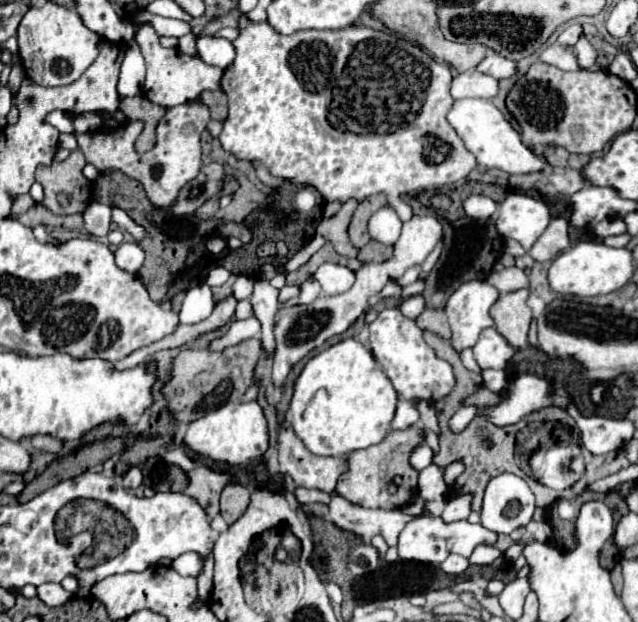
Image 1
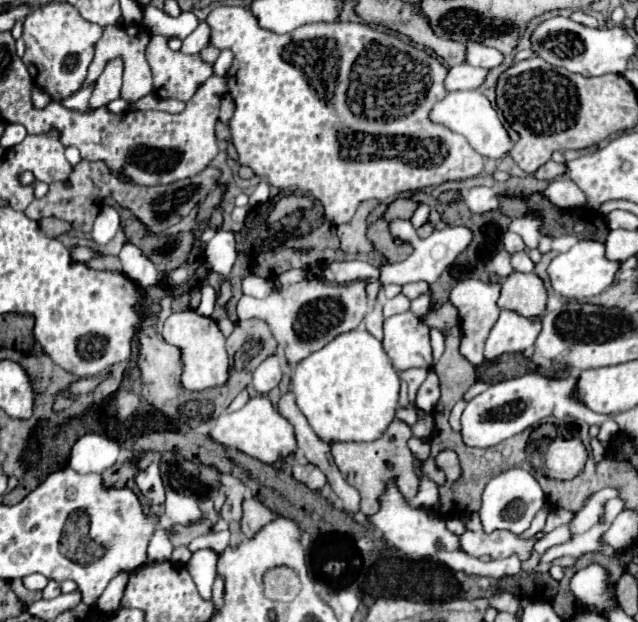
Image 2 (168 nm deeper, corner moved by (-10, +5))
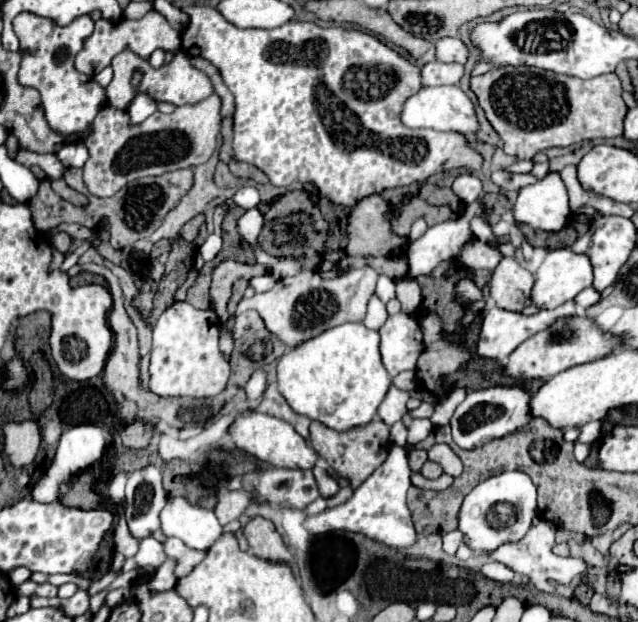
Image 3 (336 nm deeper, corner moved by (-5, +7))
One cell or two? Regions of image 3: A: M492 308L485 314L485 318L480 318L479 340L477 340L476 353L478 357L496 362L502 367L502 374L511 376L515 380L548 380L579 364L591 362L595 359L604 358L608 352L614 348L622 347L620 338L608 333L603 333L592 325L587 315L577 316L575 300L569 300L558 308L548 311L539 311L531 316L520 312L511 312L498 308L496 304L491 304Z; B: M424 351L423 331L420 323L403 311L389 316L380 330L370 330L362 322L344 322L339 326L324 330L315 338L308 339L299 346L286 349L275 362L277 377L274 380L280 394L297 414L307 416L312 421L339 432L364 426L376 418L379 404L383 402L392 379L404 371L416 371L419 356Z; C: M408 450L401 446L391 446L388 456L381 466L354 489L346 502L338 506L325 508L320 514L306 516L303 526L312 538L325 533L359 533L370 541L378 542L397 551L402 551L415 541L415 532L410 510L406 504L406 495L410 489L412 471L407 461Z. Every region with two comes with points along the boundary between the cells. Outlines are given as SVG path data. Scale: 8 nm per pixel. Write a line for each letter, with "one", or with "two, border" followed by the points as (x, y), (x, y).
A: two, border (576, 315), (560, 318), (552, 325), (525, 339), (508, 356), (507, 361), (502, 367)
B: two, border (378, 331), (379, 355), (391, 379)
C: one

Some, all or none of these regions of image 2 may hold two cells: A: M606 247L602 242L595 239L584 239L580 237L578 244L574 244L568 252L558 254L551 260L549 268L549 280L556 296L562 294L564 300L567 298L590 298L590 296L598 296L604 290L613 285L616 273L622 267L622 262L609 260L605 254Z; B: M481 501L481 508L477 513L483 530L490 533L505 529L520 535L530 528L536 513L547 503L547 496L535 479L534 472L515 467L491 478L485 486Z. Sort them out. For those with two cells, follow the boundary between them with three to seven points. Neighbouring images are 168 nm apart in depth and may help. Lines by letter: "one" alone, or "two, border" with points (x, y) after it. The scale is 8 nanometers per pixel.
A: one
B: one

